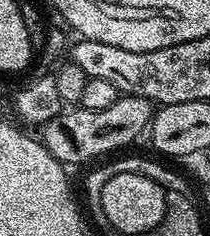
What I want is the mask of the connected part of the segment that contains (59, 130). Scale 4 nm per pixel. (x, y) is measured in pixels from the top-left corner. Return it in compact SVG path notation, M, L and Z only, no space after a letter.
M121 95L115 101L115 105L107 109L87 109L77 105L60 115L51 117L51 121L42 123L39 128L39 138L47 153L51 153L51 157L55 157L63 165L70 165L69 163L89 165L100 160L100 155L112 156L121 151L120 147L135 142L140 135L142 138L148 132L154 110L154 104L148 99L134 95Z

